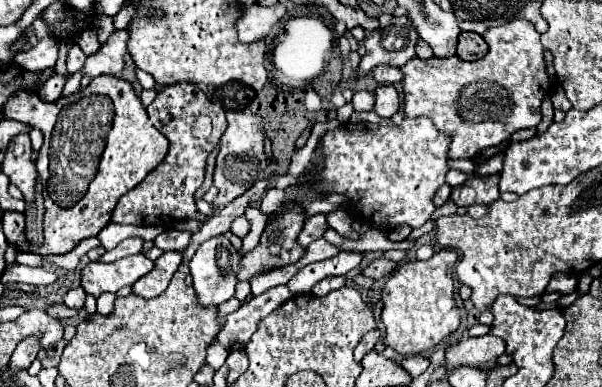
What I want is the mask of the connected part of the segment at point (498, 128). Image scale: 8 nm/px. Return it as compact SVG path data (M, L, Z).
M513 19L497 27L497 35L485 35L489 43L489 53L475 61L465 63L459 57L447 59L429 59L427 63L419 57L411 59L401 67L403 71L403 93L405 93L405 115L407 117L431 117L435 127L447 135L451 135L451 159L471 159L481 149L491 145L499 145L509 135L519 129L537 127L541 121L541 101L549 93L549 75L543 63L543 45L539 41L539 33L525 19Z

